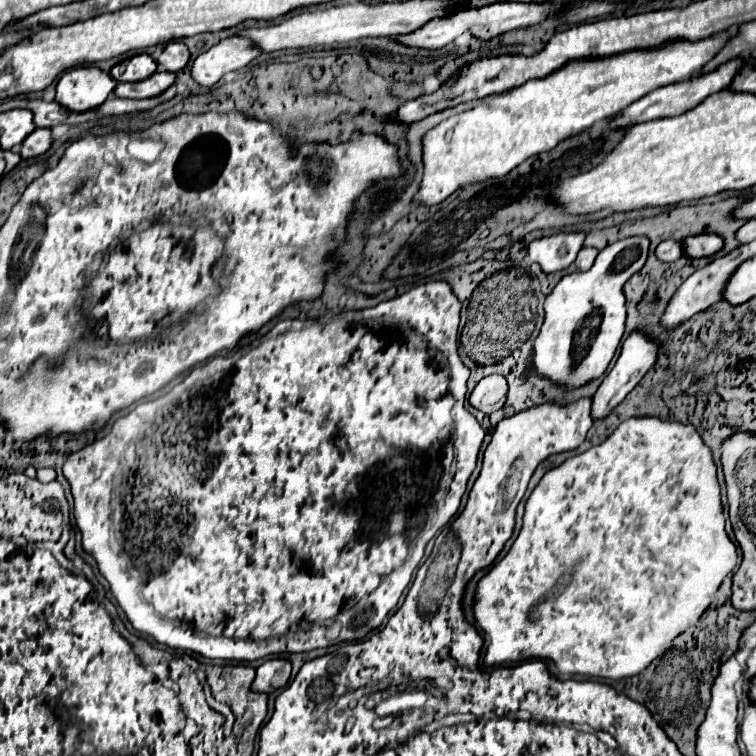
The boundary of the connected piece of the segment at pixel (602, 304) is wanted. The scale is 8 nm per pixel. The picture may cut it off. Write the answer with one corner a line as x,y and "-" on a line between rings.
630,236
618,240
596,256
590,270
576,270
564,276
544,302
544,324
534,340
534,370
558,388
574,390
604,376
626,324
626,300
622,286
638,272
648,258
650,240

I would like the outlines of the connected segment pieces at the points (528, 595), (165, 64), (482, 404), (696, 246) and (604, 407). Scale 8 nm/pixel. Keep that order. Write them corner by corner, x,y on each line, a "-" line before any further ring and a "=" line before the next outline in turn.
630,418
622,422
602,444
568,458
564,464
544,474
544,478
540,480
540,484
534,488
534,492
526,502
524,526
514,546
480,580
482,588
478,582
474,612
478,626
482,624
480,628
484,628
484,632
490,636
486,664
498,666
498,664
524,662
536,658
536,660
552,660
560,674
582,674
582,676
596,676
610,680
620,680
640,674
654,658
662,656
672,646
672,640
680,632
684,632
702,616
702,612
714,600
716,590
720,588
724,576
736,568
736,560
738,560
736,546
728,538
724,530
724,522
726,520
722,514
720,486
716,480
712,452
702,442
696,428
690,428
690,424
678,424
678,422
656,420
656,418
=
170,42
160,54
158,66
160,70
166,70
166,72
178,72
188,64
188,60
190,60
188,48
182,42
=
490,374
486,378
482,378
474,392
470,394
468,402
478,408
484,414
492,414
496,410
500,410
506,402
506,392
508,392
508,384
506,378
502,374
=
700,234
700,236
686,238
682,246
686,256
702,258
702,256
714,256
716,252
720,252
724,246
724,240
718,234
=
632,332
626,342
622,344
622,354
616,362
616,366
608,372
608,376
604,376
600,388
596,390
596,394
592,396
592,408
590,408
590,416
592,420
602,420
606,418
624,398
626,394
642,380
642,376
654,366
656,360
656,352
658,352
658,344
654,344
652,340
648,340
646,336
642,336
642,332

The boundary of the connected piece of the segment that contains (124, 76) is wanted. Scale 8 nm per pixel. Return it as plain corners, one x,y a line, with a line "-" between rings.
136,54
120,64
116,64
110,74
116,82
140,82
156,72
156,62
148,54

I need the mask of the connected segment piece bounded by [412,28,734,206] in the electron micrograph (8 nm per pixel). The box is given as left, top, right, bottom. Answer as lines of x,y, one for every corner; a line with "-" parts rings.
734,28
698,44
670,44
670,48
658,48
658,52
624,52
622,56
610,56
610,60
566,64
566,68
546,76
546,80
528,80
502,96
474,102
472,108
440,122
422,136
424,176
412,202
434,206
458,188
502,178
526,158
548,152
594,122
622,112
652,90
688,80
726,44
730,32

